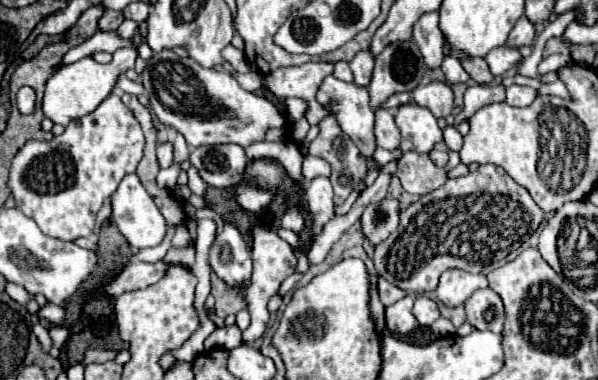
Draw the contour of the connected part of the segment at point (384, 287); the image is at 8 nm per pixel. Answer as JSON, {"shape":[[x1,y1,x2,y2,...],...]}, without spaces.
{"shape":[[384,277,378,279,378,291,380,291,380,301,384,305,392,305,392,303,396,303,396,301,400,301,400,299,404,299,408,295,404,289,388,283]]}

